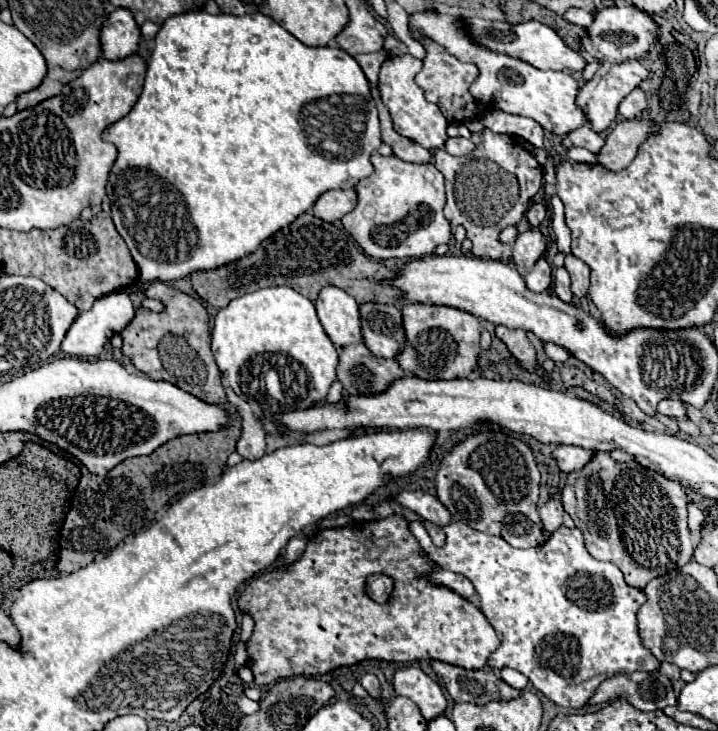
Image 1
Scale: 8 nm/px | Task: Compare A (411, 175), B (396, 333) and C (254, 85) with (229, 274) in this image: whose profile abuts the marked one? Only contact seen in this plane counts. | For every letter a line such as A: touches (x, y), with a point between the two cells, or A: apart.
A: touches (360, 245)
B: touches (378, 302)
C: touches (251, 252)

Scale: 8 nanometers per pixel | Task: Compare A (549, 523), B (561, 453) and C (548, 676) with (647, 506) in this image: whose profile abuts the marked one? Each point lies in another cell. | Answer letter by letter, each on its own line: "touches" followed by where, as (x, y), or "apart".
A: touches (561, 504)
B: touches (584, 465)
C: touches (605, 561)

